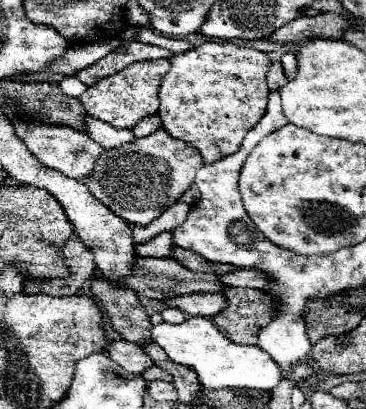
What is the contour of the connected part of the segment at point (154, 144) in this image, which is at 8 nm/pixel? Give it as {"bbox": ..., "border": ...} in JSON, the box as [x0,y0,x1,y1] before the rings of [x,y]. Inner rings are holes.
{"bbox":[87,128,203,226],"border":[[[159,128],[145,138],[137,138],[137,142],[99,154],[93,172],[87,176],[87,188],[119,218],[135,226],[147,226],[189,190],[201,166],[203,160],[193,146]]]}

